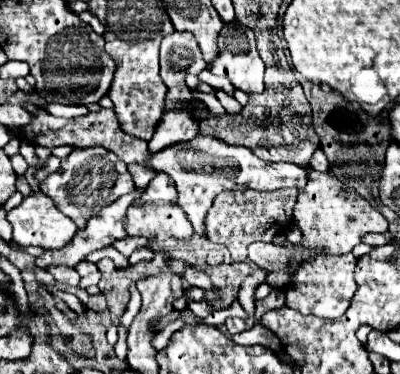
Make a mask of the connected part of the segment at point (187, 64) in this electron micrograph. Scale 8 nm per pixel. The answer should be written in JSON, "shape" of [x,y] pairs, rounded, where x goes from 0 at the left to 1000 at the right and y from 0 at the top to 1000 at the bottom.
{"shape":[[[435,86],[435,91],[420,91],[405,107],[405,123],[400,123],[400,198],[405,198],[405,219],[420,235],[410,299],[435,294],[440,283],[475,283],[485,310],[495,310],[495,321],[510,321],[520,310],[515,278],[500,262],[490,262],[480,251],[480,241],[465,230],[465,198],[500,198],[510,182],[515,182],[515,166],[505,160],[495,118],[490,118],[485,96],[475,96],[475,86]]]}

